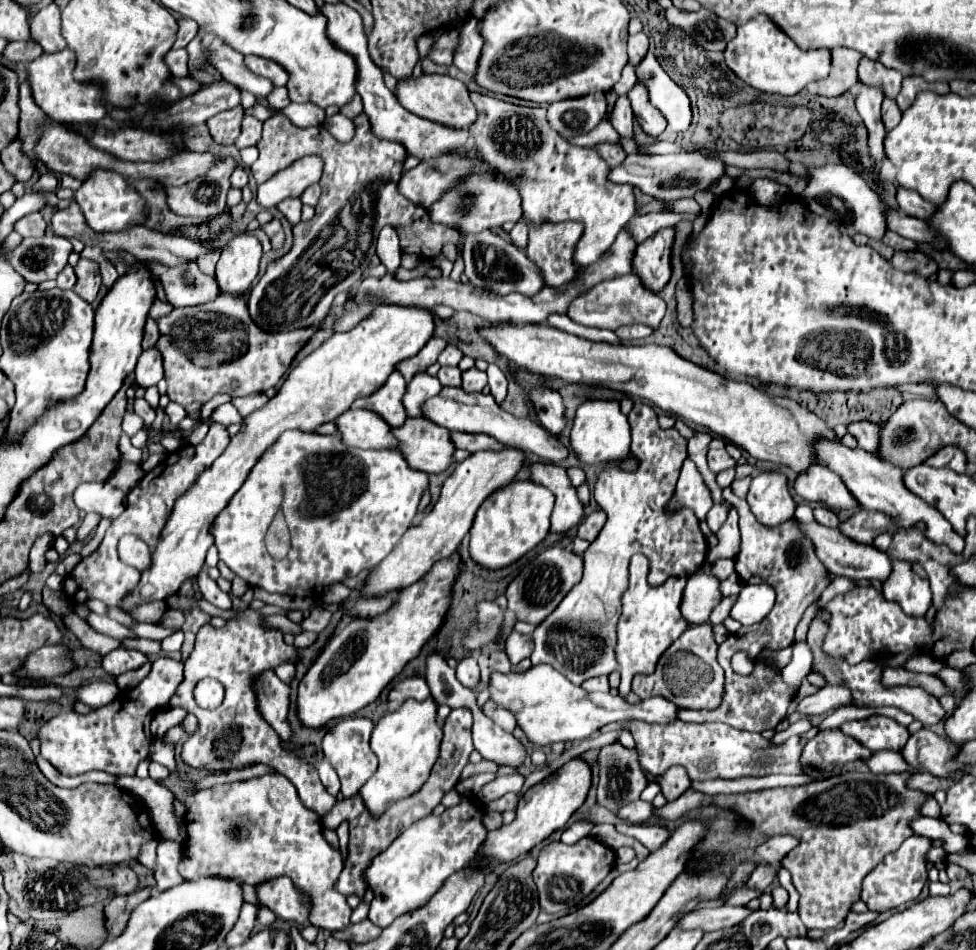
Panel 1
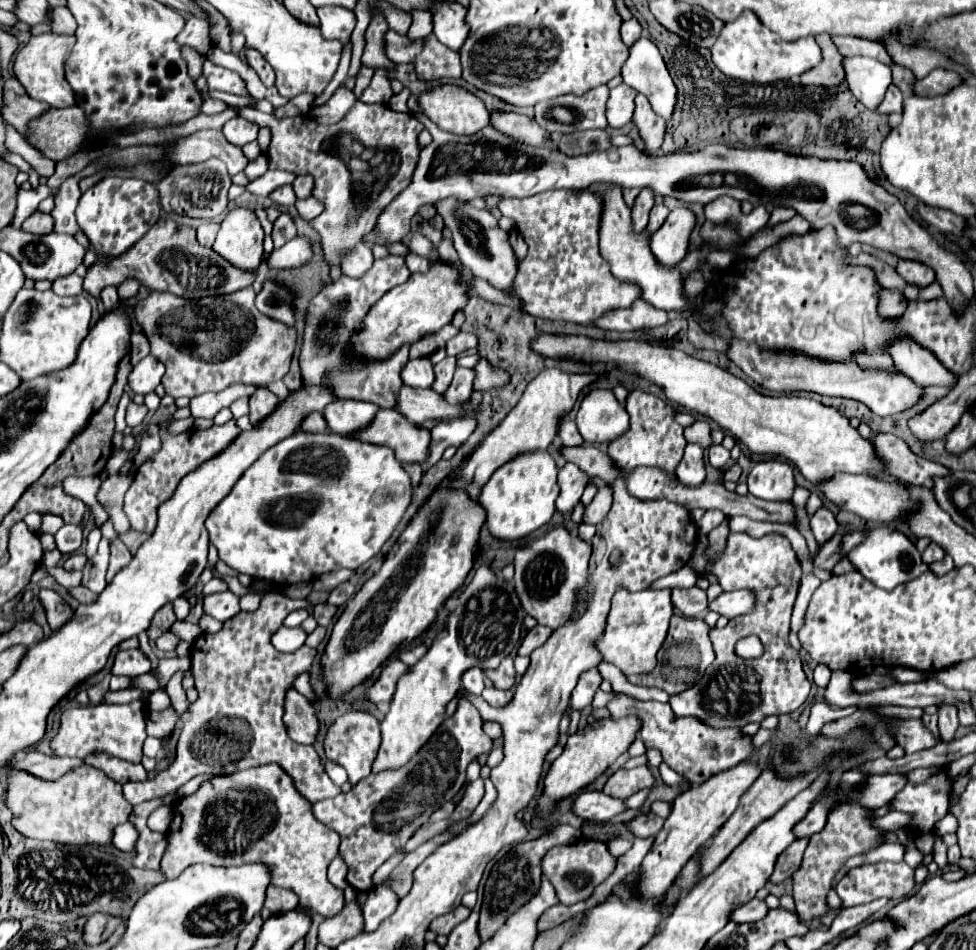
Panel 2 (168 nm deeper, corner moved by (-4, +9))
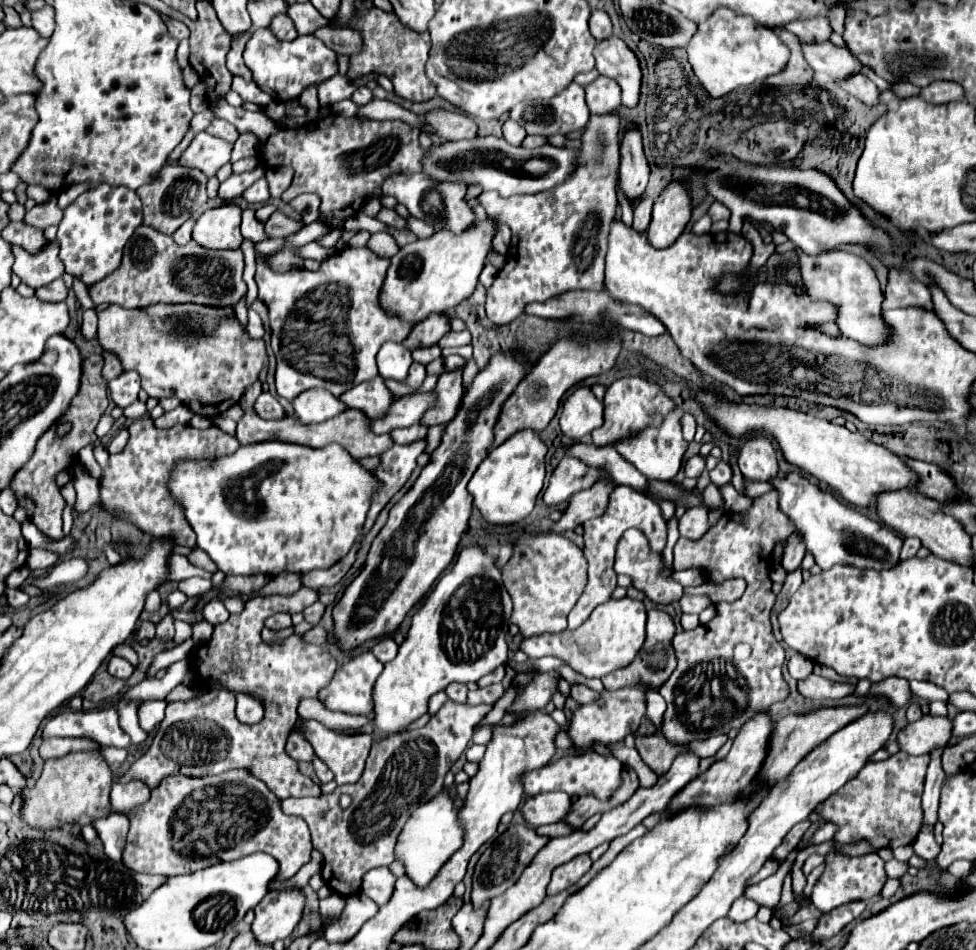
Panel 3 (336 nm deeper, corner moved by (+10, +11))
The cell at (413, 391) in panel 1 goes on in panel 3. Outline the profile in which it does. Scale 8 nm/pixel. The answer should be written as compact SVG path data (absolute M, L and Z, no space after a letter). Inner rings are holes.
M396 342L382 344L378 352L378 372L382 378L392 378L402 382L408 376L408 368L412 364L410 350Z

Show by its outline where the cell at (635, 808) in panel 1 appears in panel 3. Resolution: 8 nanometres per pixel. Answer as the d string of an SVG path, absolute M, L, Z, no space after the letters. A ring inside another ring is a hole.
M548 792L548 794L536 794L520 806L520 814L524 822L532 828L558 822L566 816L570 810L570 796L566 792Z

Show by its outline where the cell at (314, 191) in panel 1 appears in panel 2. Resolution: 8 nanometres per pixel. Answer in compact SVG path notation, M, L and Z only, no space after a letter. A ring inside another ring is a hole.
M304 174L304 176L298 176L292 184L294 192L298 198L308 198L312 194L312 188L314 188L314 178L310 174Z

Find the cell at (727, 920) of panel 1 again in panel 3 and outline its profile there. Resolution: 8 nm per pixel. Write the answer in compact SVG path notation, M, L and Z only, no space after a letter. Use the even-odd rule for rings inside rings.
M740 896L740 898L732 904L732 908L730 908L730 912L728 912L728 918L736 920L736 922L746 922L746 920L750 920L750 918L756 916L758 908L760 908L760 906L758 906L754 900L750 900L750 898L746 898L746 896Z

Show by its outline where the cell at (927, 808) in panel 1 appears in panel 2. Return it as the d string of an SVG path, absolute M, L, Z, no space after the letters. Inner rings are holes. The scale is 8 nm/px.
M918 768L908 772L908 784L892 800L894 810L914 814L916 834L932 832L934 824L948 814L950 784L944 768Z

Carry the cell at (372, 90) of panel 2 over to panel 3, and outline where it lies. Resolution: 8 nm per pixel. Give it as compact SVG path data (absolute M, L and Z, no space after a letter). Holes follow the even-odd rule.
M354 12L352 18L344 24L344 28L358 30L362 34L362 48L360 52L350 56L348 66L348 80L356 80L366 74L378 74L388 76L394 84L394 90L400 98L410 102L424 102L436 96L434 84L424 72L424 64L428 60L430 50L430 36L428 32L414 32L412 28L406 28L398 16L394 14L370 14L370 12ZM352 18L356 18L356 24L352 24Z

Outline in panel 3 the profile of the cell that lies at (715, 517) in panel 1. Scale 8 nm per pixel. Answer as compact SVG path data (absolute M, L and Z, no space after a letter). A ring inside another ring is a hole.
M692 506L684 512L684 516L678 520L680 536L688 540L698 540L702 534L708 532L708 510L704 506Z

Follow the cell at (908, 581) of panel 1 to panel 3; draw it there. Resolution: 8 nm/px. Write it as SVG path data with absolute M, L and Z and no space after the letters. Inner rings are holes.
M788 472L782 478L774 476L770 484L778 492L778 508L788 516L794 526L794 534L802 540L806 552L814 556L822 570L830 570L834 564L874 570L898 564L902 538L894 530L840 502L832 492L798 472Z

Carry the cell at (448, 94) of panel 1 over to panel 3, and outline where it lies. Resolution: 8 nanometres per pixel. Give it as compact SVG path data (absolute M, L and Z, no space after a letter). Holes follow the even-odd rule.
M442 108L428 112L426 122L436 130L440 138L446 140L464 140L464 138L474 138L478 134L478 126L472 118Z

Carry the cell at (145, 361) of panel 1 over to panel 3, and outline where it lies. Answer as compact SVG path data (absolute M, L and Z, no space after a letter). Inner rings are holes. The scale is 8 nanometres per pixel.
M122 372L118 378L108 382L110 398L118 408L130 406L134 400L138 400L140 392L140 376L136 372Z

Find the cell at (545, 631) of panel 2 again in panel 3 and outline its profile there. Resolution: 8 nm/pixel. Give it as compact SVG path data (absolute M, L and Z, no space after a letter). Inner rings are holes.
M632 598L608 600L606 604L596 606L590 618L582 626L578 626L572 634L570 630L566 630L560 634L542 634L534 638L524 638L520 650L524 650L530 658L542 658L542 656L560 658L584 678L602 678L608 672L624 668L634 660L646 638L644 626L646 626L646 608L640 600Z

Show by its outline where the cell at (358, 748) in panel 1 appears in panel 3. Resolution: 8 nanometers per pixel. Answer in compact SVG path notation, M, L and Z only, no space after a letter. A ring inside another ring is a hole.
M316 720L302 722L302 736L312 744L316 756L334 772L336 784L354 784L364 772L372 736L336 734Z

